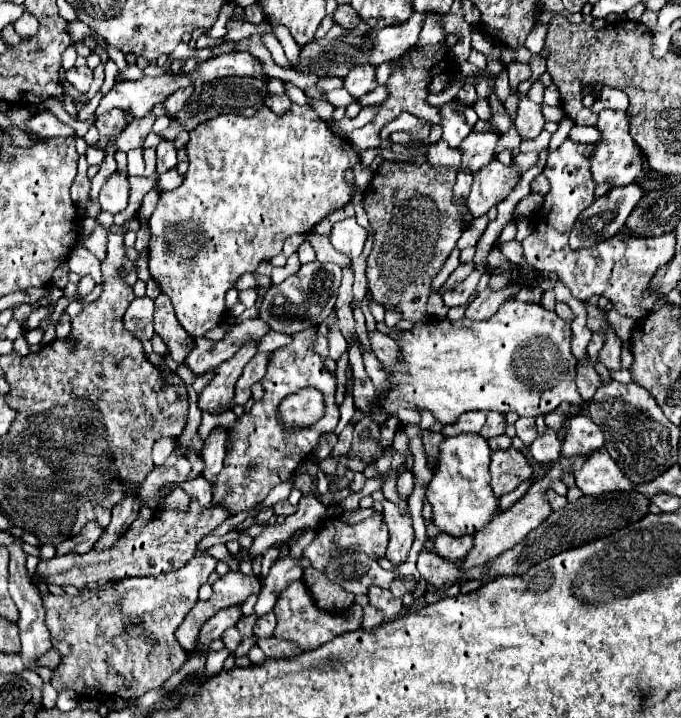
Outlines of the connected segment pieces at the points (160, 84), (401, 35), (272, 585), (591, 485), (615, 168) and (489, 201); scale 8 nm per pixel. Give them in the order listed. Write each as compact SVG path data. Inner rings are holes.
M182 75L182 77L144 77L138 81L120 81L112 87L110 93L104 95L96 109L96 117L112 111L114 107L120 107L134 117L144 117L150 113L150 109L156 103L162 103L170 93L174 93L180 87L192 85L194 75Z
M414 13L408 21L396 25L396 27L384 27L384 29L370 29L368 39L374 45L370 55L370 65L380 65L390 59L402 57L408 49L412 49L418 41L420 27L424 23L424 15Z
M282 557L282 559L278 559L278 561L272 565L266 581L262 583L262 591L258 593L258 603L256 603L256 607L254 607L254 613L256 613L258 617L262 617L262 615L266 615L268 611L272 611L274 605L276 605L276 601L278 601L278 597L280 597L280 593L282 593L290 583L300 581L300 579L302 579L302 567L300 567L298 559L292 559L292 557Z
M594 451L580 471L574 473L576 485L584 495L602 493L632 493L634 485L628 483L620 467L606 451Z
M610 109L602 111L600 117L598 117L598 125L596 127L604 133L604 137L598 143L598 151L592 157L592 177L594 177L594 181L598 185L600 183L610 183L614 187L632 183L640 175L640 171L642 171L644 157L642 157L640 147L636 147L632 135L628 131L628 117L626 117L626 113L624 111L610 111Z
M498 159L476 171L472 191L468 195L468 211L474 217L488 213L490 207L498 205L510 195L510 191L518 185L520 175L522 173L514 167L514 163L504 165Z

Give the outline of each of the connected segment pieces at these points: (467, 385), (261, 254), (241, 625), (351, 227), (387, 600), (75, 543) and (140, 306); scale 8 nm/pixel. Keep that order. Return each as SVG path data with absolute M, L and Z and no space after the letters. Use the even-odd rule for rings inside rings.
M508 301L500 305L500 311L490 319L480 323L468 319L432 319L430 323L416 323L416 327L406 331L398 343L402 353L400 365L386 369L396 391L386 397L394 404L394 414L388 416L386 425L382 427L380 447L390 445L394 431L400 428L397 416L400 406L430 409L438 421L454 423L464 411L514 411L520 417L538 417L554 411L564 401L570 405L584 405L576 387L576 359L570 351L570 341L572 323L558 317L556 311L544 309L540 303Z
M292 105L292 109L284 117L278 117L270 107L262 107L252 117L242 117L242 115L234 115L234 113L232 115L218 115L214 119L210 119L210 121L200 123L196 129L190 131L190 141L186 145L186 151L188 151L190 167L186 171L186 177L184 177L182 185L178 189L174 189L174 191L162 191L160 199L158 199L158 205L156 205L156 209L154 209L152 217L150 217L150 231L152 231L152 239L150 239L150 273L158 281L162 293L166 293L172 299L176 317L178 317L180 325L188 331L190 337L204 337L212 327L220 325L222 319L226 319L226 313L228 313L228 309L226 309L226 291L236 285L236 281L240 279L242 273L256 271L262 261L270 261L272 257L276 257L282 251L282 245L284 245L286 237L290 237L294 233L310 233L316 223L320 223L324 217L332 215L336 209L344 207L353 198L355 191L365 190L373 176L370 167L366 171L365 167L360 166L358 153L350 147L350 143L344 137L334 135L332 129L328 127L328 123L322 121L320 117L306 117L302 113L300 105ZM347 169L351 169L355 174L359 175L359 186L348 187L346 185L345 171ZM188 247L196 247L194 253L188 253L186 251Z
M252 613L250 617L240 617L240 621L236 623L236 627L238 627L238 631L240 631L240 635L242 637L254 637L254 625L256 625L256 615Z
M344 219L344 221L338 221L334 227L332 227L332 233L330 233L330 241L332 245L348 255L350 259L356 259L362 255L362 249L364 249L364 243L366 243L366 229L360 227L356 223L356 219Z
M372 587L368 591L368 597L370 597L370 605L378 611L384 613L384 617L388 621L396 619L400 609L402 609L402 599L396 599L388 589L380 589L380 587Z
M92 521L84 527L84 531L80 531L78 535L66 539L64 543L56 545L56 555L66 555L66 553L76 553L82 555L84 551L90 551L92 545L98 541L98 537L102 535L102 529Z
M136 297L124 315L124 327L142 341L144 354L148 357L152 352L151 339L154 335L152 329L152 315L154 315L154 299L150 297Z

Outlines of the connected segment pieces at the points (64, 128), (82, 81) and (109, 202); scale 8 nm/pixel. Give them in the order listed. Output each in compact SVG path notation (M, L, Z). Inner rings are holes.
M38 111L28 119L28 133L50 139L50 137L72 137L74 129L58 121L50 111Z
M72 67L66 71L66 79L82 93L88 91L92 83L92 69L90 67Z
M118 169L102 187L100 191L100 205L102 211L108 211L112 215L122 213L128 205L128 171L126 169Z

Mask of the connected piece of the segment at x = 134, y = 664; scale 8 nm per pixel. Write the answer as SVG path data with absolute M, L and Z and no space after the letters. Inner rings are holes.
M202 557L190 559L182 569L162 577L128 577L102 591L84 589L78 597L52 597L50 593L42 595L46 607L46 625L50 629L54 647L62 655L60 665L52 673L52 687L56 691L72 689L80 697L94 697L96 693L102 693L132 701L142 697L146 691L164 685L164 681L180 671L188 659L188 653L180 647L180 643L176 643L176 627L180 627L184 615L196 605L198 589L202 583L206 583L214 567L214 557Z

